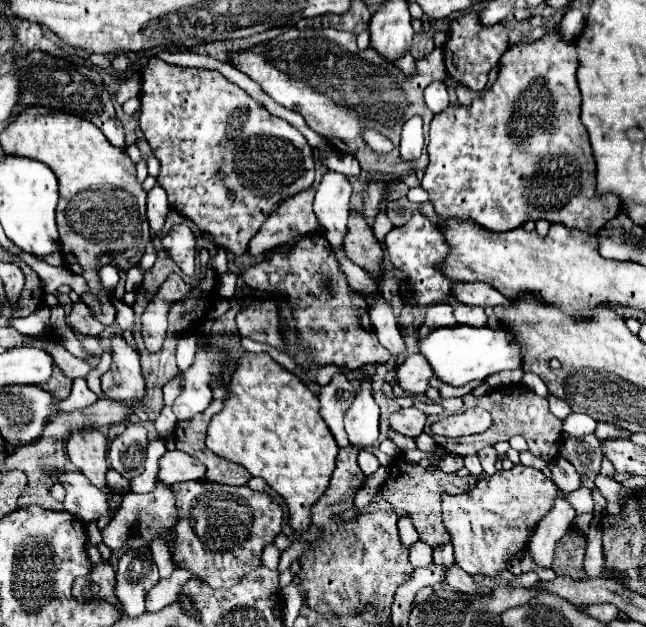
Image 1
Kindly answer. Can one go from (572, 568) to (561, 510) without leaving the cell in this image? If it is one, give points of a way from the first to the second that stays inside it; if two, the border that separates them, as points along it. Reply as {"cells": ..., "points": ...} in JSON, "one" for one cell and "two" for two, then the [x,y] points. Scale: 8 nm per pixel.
{"cells":"two","points":[[551,568],[558,540],[561,540],[562,536],[572,528]]}

